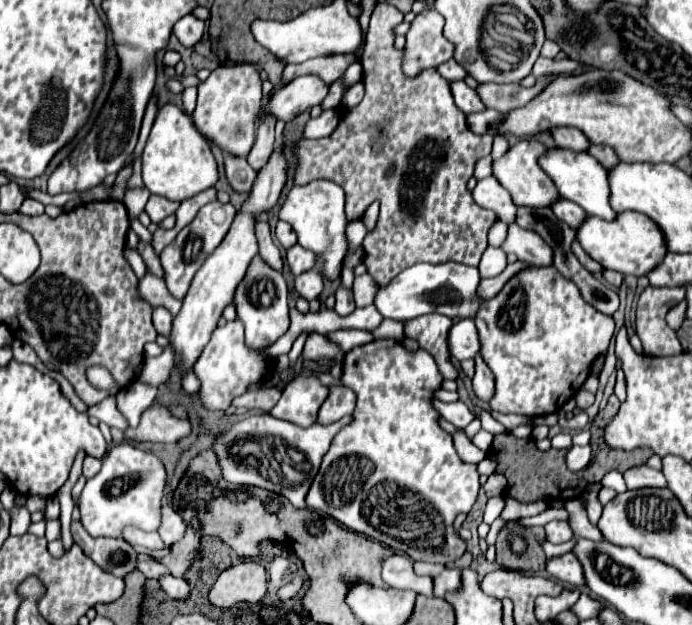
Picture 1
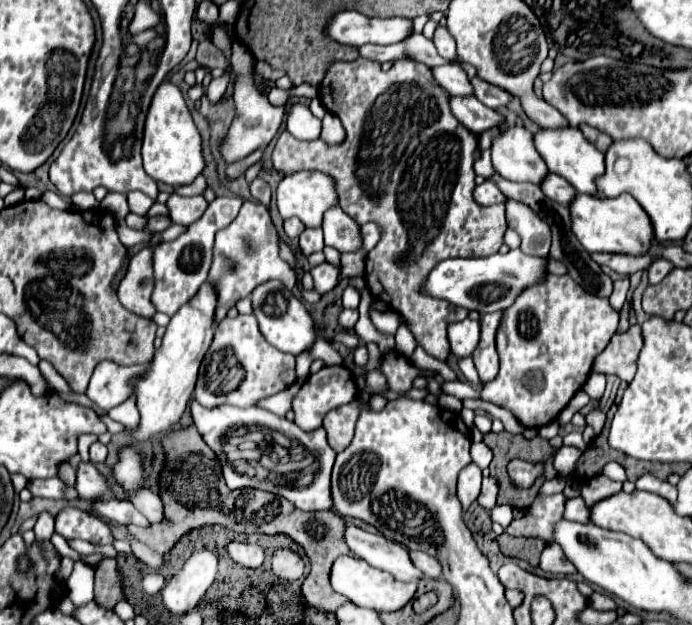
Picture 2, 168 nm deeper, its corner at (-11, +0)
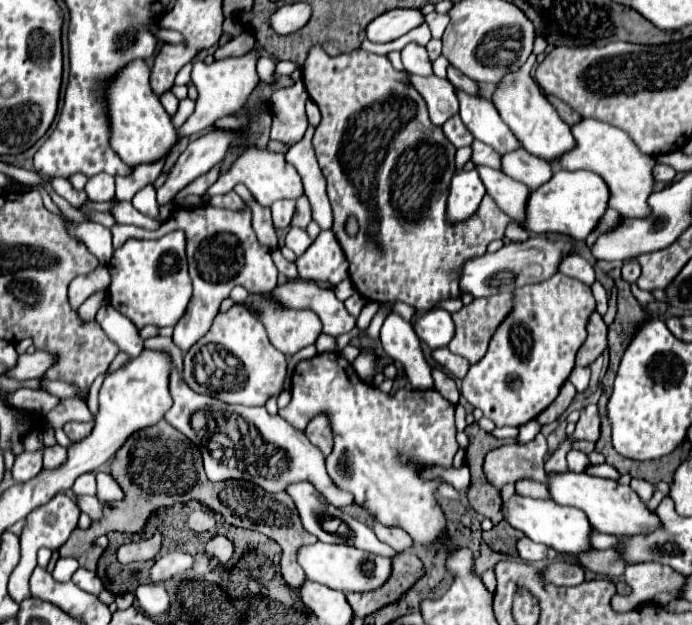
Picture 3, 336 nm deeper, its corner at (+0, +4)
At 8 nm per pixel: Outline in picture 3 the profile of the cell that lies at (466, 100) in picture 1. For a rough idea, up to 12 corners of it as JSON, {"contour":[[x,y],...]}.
{"contour":[[410,43],[402,51],[404,69],[412,75],[432,75],[426,47]]}

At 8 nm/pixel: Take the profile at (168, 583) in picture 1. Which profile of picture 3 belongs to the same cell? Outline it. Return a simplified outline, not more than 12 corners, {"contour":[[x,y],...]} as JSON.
{"contour":[[78,497],[78,507],[92,519],[104,517],[104,503],[96,497]]}

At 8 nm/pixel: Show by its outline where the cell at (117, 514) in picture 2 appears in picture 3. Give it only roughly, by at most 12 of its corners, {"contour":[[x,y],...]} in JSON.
{"contour":[[94,473],[80,475],[72,491],[96,497]]}

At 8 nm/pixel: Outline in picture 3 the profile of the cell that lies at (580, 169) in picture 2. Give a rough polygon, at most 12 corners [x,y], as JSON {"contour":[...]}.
{"contour":[[528,59],[494,93],[500,117],[528,153],[554,163],[576,149],[530,77]]}

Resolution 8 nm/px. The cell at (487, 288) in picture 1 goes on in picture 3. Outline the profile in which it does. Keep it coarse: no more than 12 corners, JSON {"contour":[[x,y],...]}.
{"contour":[[578,253],[562,257],[558,271],[594,283],[594,269]]}

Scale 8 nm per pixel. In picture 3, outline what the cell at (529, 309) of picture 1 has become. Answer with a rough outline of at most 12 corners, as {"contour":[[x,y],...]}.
{"contour":[[562,273],[512,291],[462,397],[520,427],[558,397],[596,311]]}

